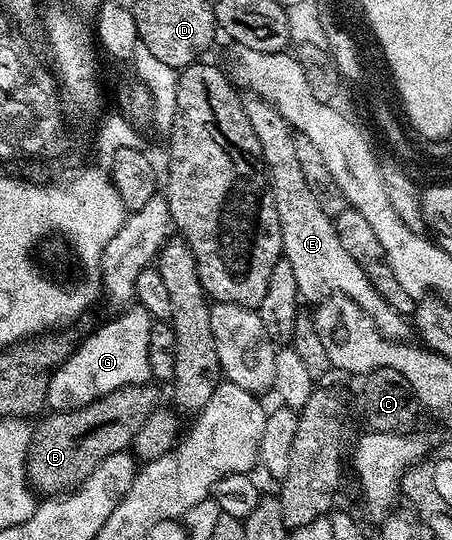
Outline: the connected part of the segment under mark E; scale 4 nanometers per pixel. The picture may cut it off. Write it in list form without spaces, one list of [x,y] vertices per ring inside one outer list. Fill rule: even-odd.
[[[248,96],[243,103],[246,120],[250,120],[254,136],[258,136],[264,165],[268,167],[271,195],[278,211],[278,224],[282,228],[282,257],[290,260],[290,268],[294,268],[294,280],[298,280],[301,299],[308,301],[309,298],[312,304],[316,304],[331,294],[341,294],[354,300],[370,316],[370,320],[374,320],[383,338],[407,339],[408,330],[410,334],[409,319],[386,304],[358,260],[342,248],[336,223],[330,215],[322,212],[322,208],[318,208],[318,200],[314,200],[314,192],[310,192],[310,184],[306,184],[306,176],[302,176],[298,158],[284,158],[284,142],[294,136],[286,119],[262,98]]]

